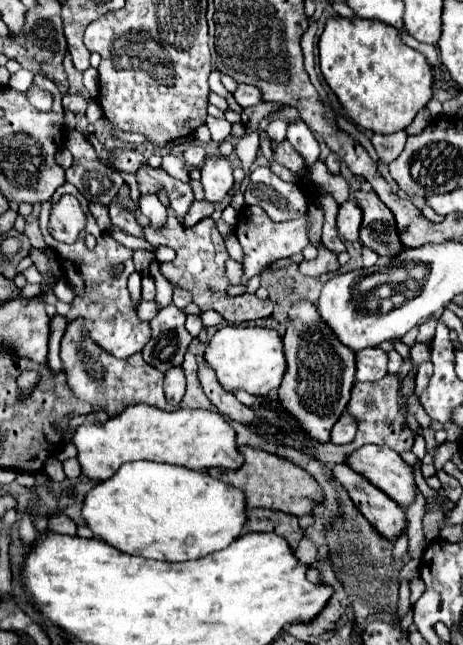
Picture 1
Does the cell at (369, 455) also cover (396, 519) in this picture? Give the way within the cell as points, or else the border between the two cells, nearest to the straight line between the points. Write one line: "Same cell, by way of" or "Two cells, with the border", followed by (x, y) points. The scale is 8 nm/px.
Two cells, with the border (345, 463), (350, 465), (354, 472), (361, 474), (370, 484), (382, 490), (386, 496), (389, 496), (404, 509)

